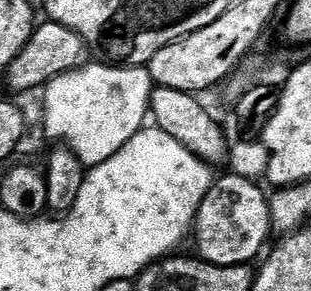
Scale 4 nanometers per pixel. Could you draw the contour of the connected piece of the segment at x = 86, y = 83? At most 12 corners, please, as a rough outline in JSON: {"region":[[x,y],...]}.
{"region":[[88,62],[47,84],[43,131],[90,169],[149,119],[146,67]]}

